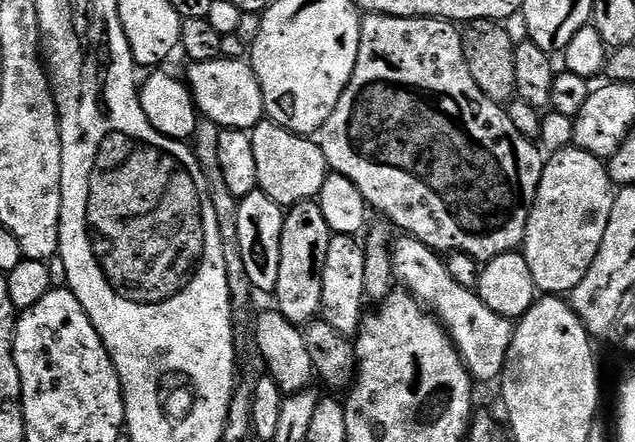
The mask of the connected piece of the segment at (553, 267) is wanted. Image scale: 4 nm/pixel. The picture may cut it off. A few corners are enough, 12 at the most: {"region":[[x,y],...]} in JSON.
{"region":[[548,155],[527,220],[542,295],[587,276],[614,221],[608,165]]}

